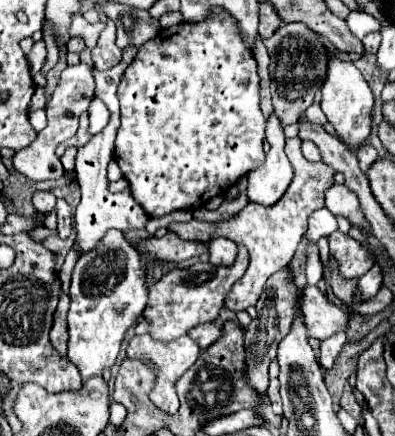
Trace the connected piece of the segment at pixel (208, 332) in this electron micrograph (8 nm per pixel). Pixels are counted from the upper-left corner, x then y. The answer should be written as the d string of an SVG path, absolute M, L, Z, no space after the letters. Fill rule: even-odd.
M206 322L204 326L196 326L196 330L190 330L188 336L196 340L202 350L206 350L220 336L220 328L216 328L212 322Z

